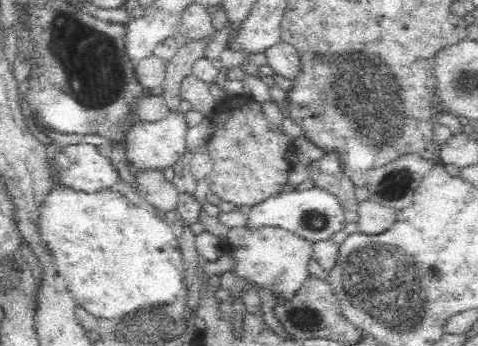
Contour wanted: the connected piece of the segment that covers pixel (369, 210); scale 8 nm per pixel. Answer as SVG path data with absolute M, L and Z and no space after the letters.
M369 199L359 202L357 212L359 221L356 225L365 235L379 235L391 229L397 219L397 212L389 207L383 207Z

